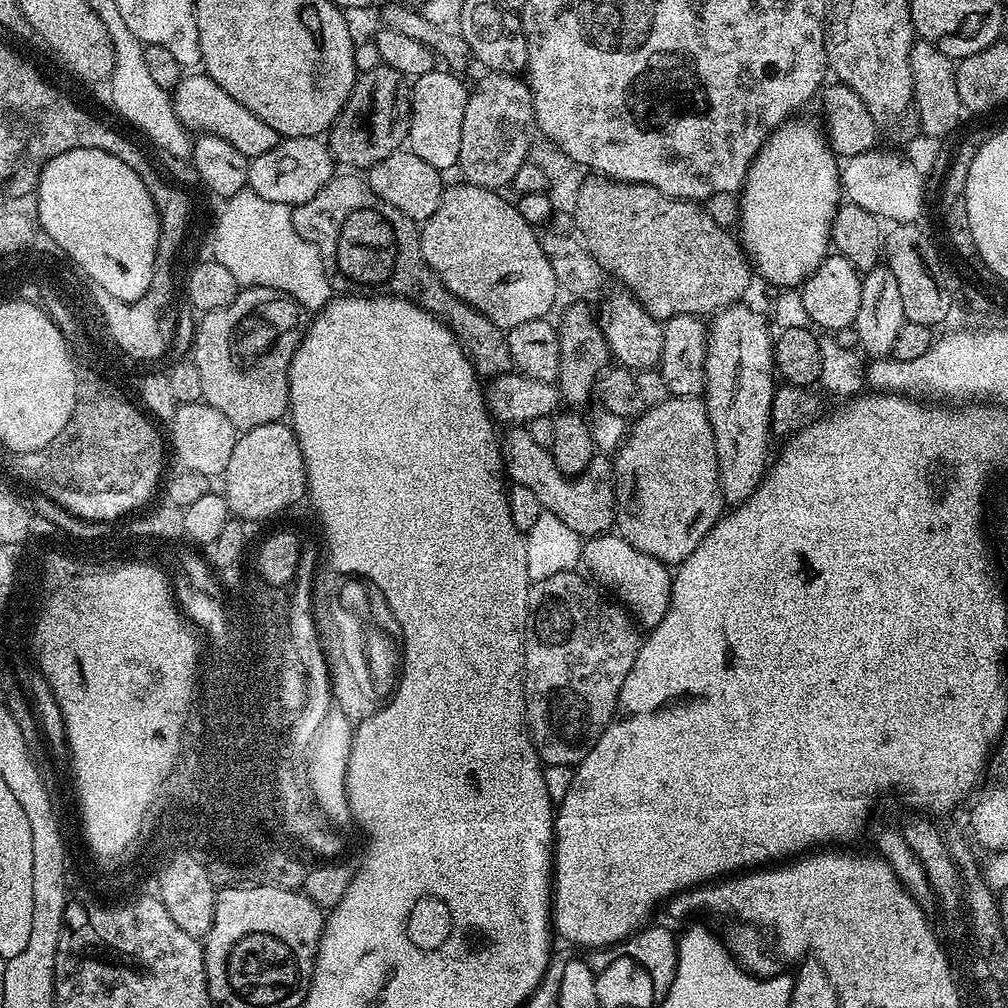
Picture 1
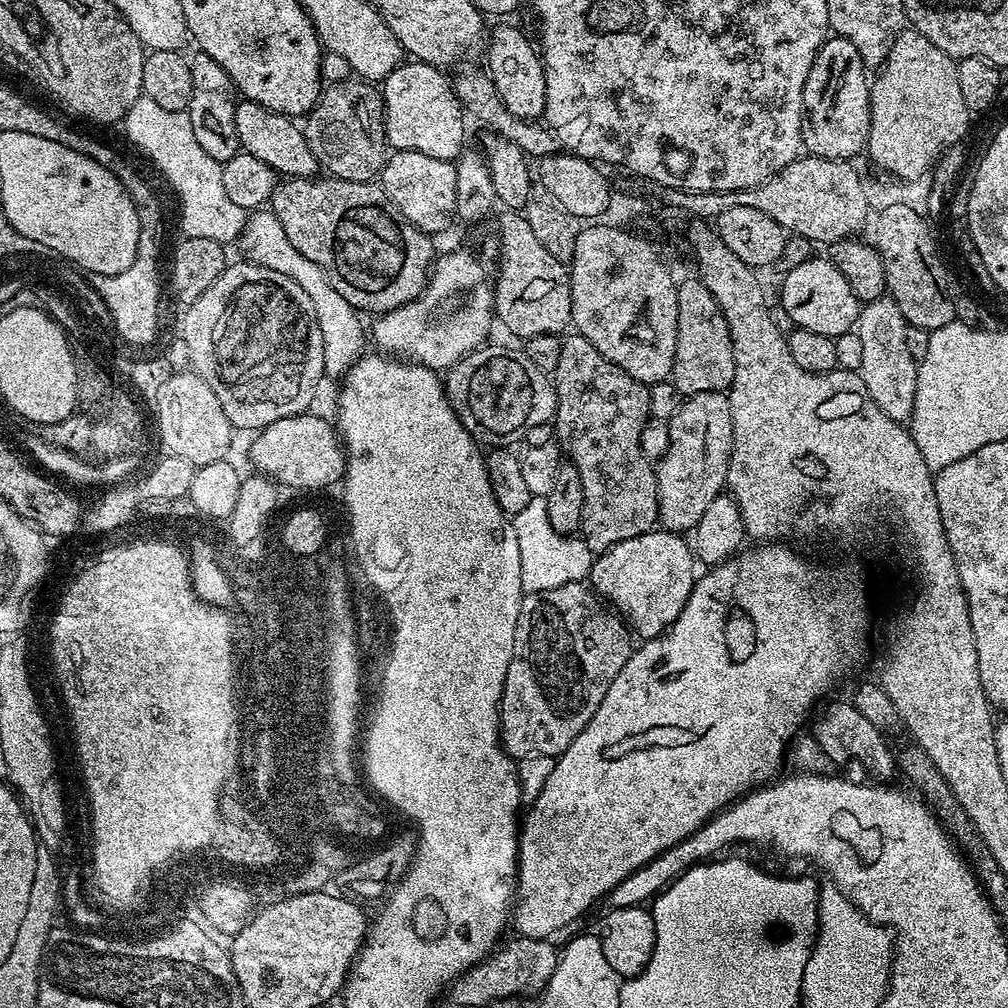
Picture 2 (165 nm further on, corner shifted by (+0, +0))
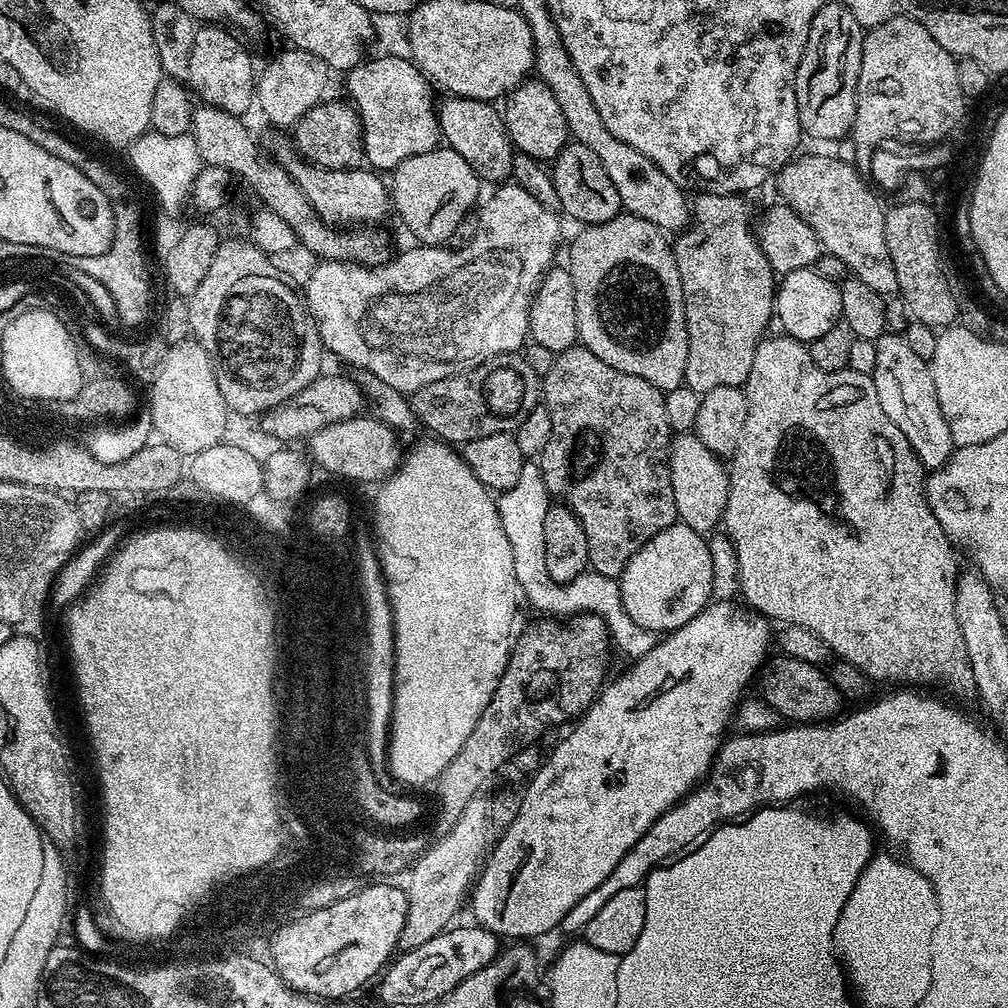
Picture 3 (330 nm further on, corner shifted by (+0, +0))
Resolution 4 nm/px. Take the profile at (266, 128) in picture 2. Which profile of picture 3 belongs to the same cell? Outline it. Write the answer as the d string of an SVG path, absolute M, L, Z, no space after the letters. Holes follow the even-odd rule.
M280 140L276 144L275 155L280 164L298 182L302 194L314 206L318 215L332 226L348 226L353 222L376 222L379 216L390 212L390 192L379 180L377 173L363 167L358 168L322 168L305 160L291 143Z

